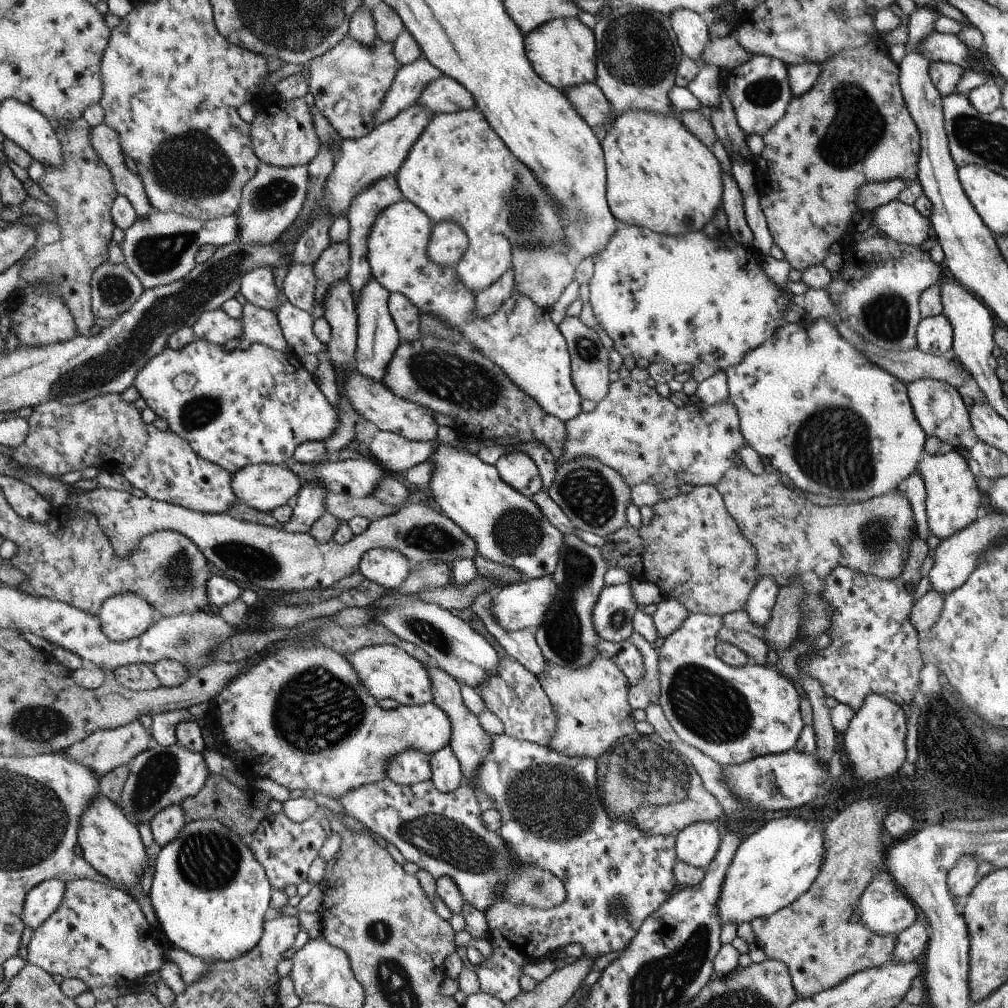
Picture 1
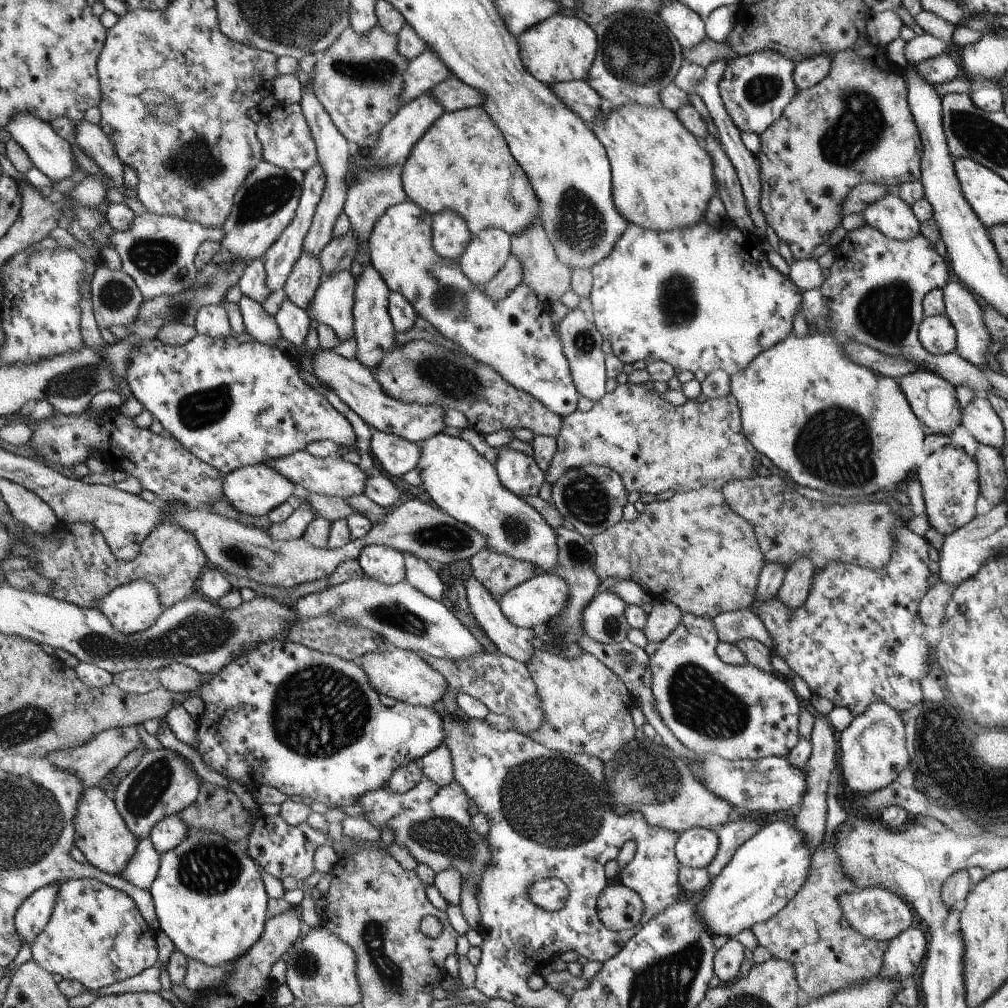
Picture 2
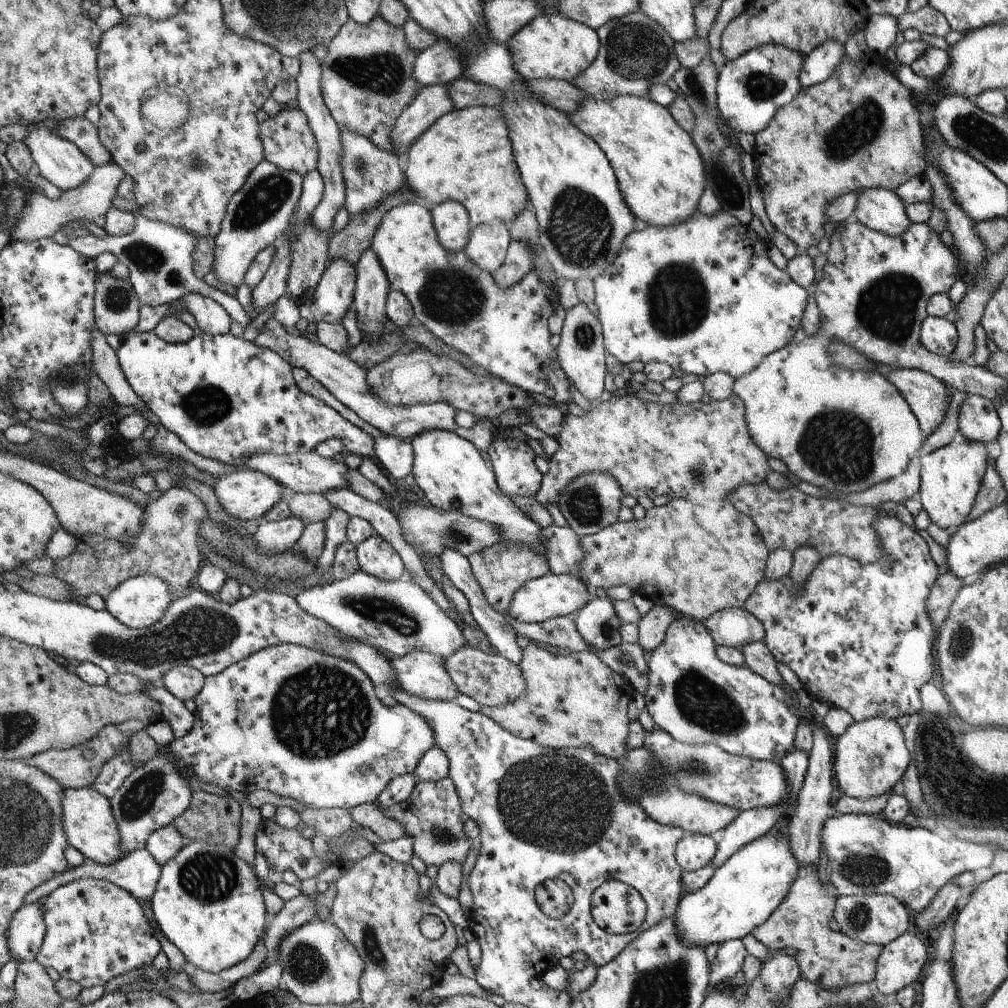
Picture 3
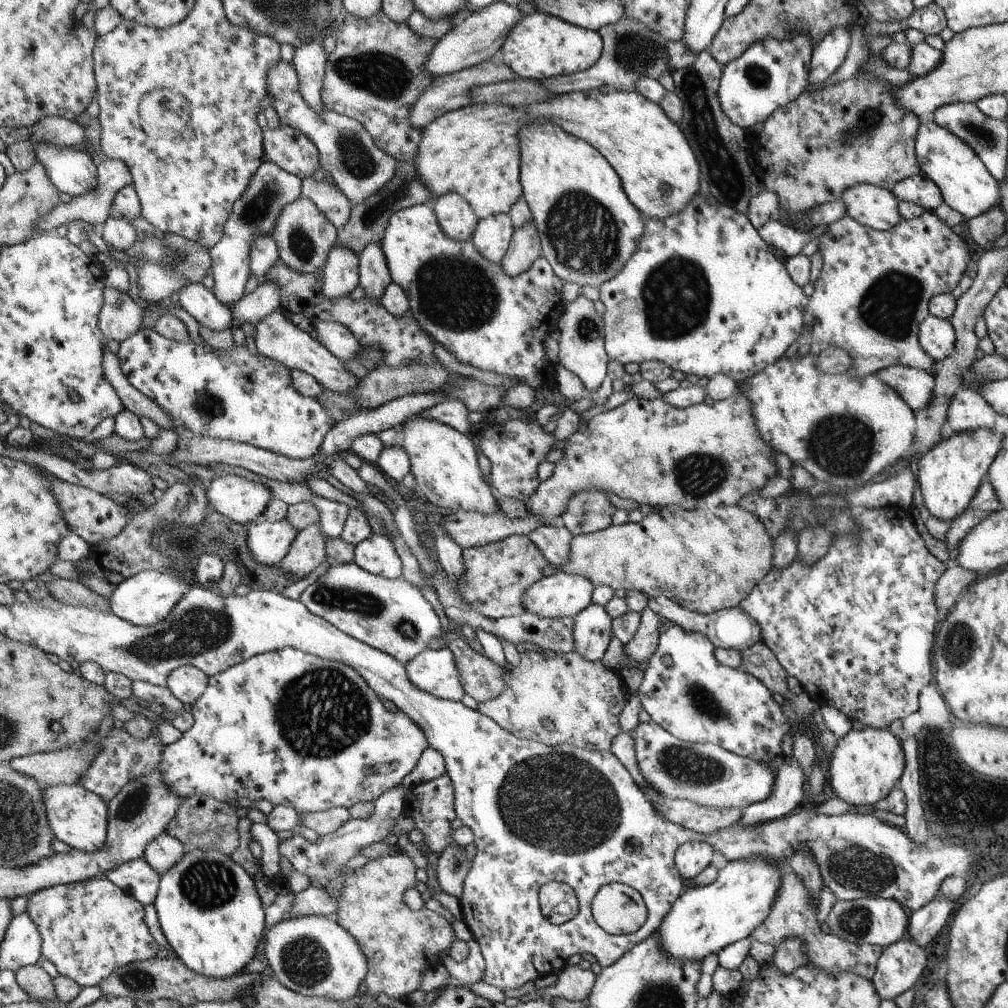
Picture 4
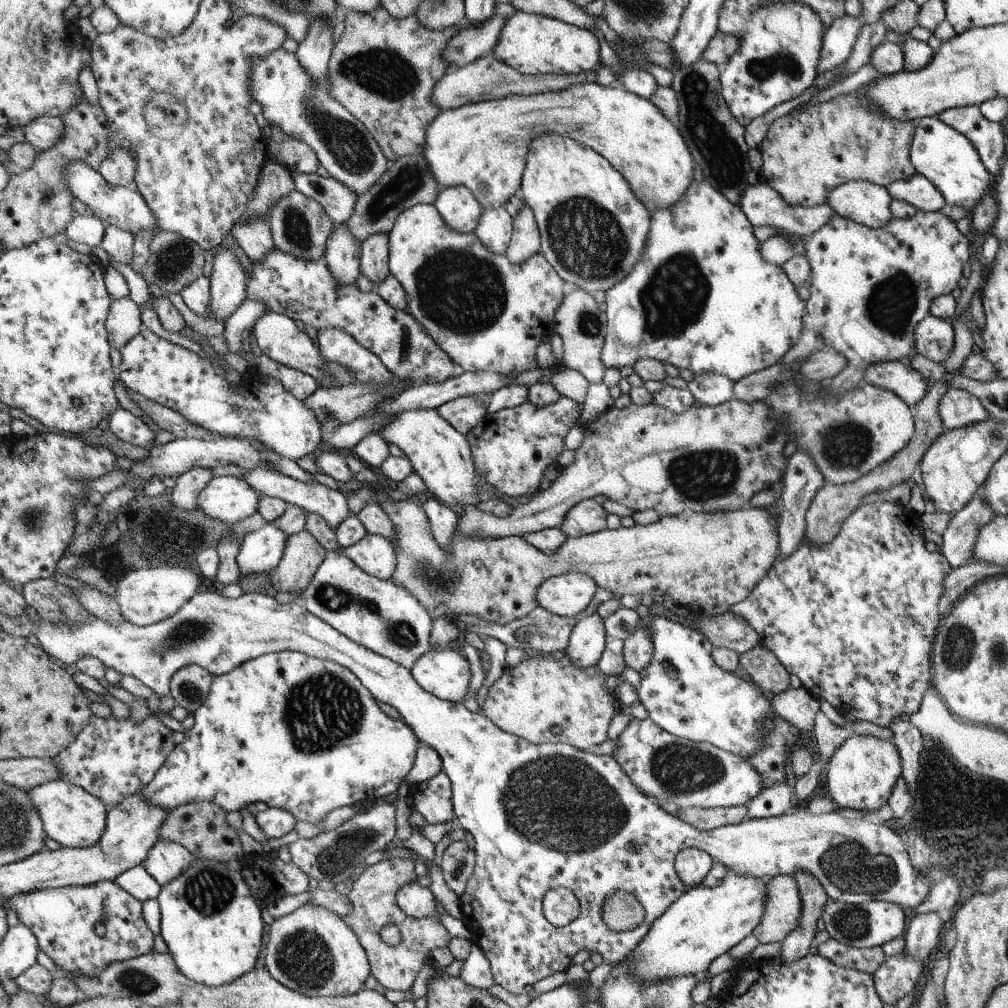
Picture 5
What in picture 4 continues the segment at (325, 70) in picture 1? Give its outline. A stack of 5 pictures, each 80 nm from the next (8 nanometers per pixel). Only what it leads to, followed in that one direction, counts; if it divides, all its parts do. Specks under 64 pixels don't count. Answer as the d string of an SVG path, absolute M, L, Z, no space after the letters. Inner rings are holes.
M383 10L368 18L347 14L338 33L334 51L327 58L322 92L324 106L362 123L376 144L397 162L414 160L419 153L423 130L411 125L411 114L435 80L432 73L425 71L425 63L439 40L421 37L407 22L394 22Z

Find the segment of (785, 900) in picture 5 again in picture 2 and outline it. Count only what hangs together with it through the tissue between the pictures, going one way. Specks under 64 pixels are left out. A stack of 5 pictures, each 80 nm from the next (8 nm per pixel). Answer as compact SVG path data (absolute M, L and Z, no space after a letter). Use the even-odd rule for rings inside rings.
M832 835L832 841L826 850L821 850L821 847L822 844L812 855L810 873L807 874L807 879L795 897L788 901L788 904L774 917L751 928L760 945L767 948L774 957L790 961L795 966L799 986L806 994L809 994L810 998L826 997L830 993L848 989L878 977L884 953L887 952L888 945L890 945L889 941L882 942L866 938L856 932L848 923L845 923L844 926L840 924L843 910L840 908L839 898L843 894L854 891L855 885L843 872L842 864L835 852L835 835Z

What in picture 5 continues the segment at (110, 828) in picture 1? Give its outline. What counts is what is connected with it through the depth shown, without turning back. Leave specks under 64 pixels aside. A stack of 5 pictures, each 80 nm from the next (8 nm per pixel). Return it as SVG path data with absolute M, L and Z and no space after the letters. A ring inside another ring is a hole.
M64 779L45 782L27 790L42 820L47 838L56 840L61 847L86 848L98 844L107 826L107 811L99 798L87 793L83 787L67 783Z

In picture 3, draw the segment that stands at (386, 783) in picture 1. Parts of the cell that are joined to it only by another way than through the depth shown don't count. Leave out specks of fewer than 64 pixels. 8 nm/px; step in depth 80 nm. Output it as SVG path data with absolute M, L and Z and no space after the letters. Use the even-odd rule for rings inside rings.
M448 776L439 781L419 782L414 787L412 794L400 804L384 809L376 804L383 814L394 820L398 820L407 830L407 835L414 838L413 852L426 865L435 864L440 866L448 860L458 861L464 864L467 854L472 849L477 849L475 840L466 836L466 823L460 821L462 802L459 798L455 783ZM548 878L534 888L534 897L540 911L549 919L564 918L575 901L574 891L562 879Z

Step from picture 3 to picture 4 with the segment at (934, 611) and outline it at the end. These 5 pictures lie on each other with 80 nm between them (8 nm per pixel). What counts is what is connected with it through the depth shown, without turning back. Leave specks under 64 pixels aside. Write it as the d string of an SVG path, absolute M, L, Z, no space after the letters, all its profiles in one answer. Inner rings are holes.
M958 562L949 563L948 568L935 584L937 608L948 614L952 606L956 604L961 592L978 578L976 571L967 569Z

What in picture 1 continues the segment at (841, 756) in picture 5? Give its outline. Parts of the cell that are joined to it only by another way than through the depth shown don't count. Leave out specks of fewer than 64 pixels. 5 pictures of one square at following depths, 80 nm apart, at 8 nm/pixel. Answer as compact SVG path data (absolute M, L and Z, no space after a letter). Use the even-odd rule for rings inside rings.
M871 694L864 701L862 708L855 713L848 728L843 732L842 744L848 758L853 775L862 782L874 784L888 780L894 774L900 774L902 764L907 760L906 721L900 704L892 702L888 697Z

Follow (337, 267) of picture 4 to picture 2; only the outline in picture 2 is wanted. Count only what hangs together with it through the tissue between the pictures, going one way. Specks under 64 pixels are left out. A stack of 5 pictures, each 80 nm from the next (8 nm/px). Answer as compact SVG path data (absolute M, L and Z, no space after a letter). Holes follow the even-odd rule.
M341 270L322 278L314 300L305 308L314 324L331 326L342 341L353 336L353 294L355 276L350 270Z

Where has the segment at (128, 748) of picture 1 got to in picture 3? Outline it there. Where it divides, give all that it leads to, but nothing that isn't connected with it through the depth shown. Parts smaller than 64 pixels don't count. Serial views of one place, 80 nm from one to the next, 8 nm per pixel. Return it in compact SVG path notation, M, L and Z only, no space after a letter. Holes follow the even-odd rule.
M106 725L100 732L90 740L72 747L71 749L50 749L42 753L35 754L25 760L33 767L38 767L42 772L50 775L52 778L59 780L64 788L92 787L96 782L100 770L103 766L119 753L124 745L130 742L130 733L122 733L116 725Z

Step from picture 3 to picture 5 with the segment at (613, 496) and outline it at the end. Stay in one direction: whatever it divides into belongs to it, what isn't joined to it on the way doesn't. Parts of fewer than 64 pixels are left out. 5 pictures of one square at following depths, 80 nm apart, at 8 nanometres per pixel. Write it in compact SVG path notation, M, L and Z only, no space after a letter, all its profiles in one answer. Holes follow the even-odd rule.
M594 499L577 502L559 526L567 538L583 537L606 529L607 513Z

